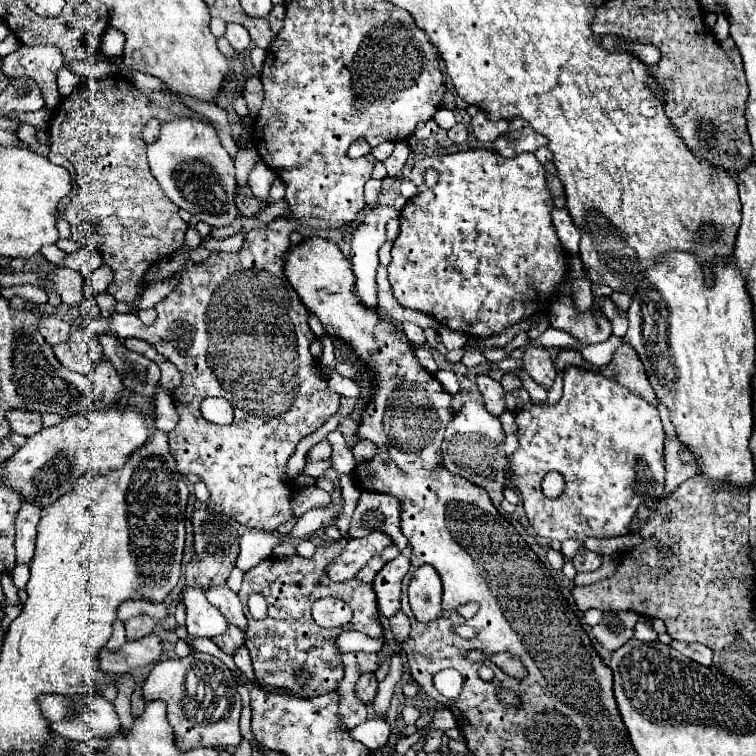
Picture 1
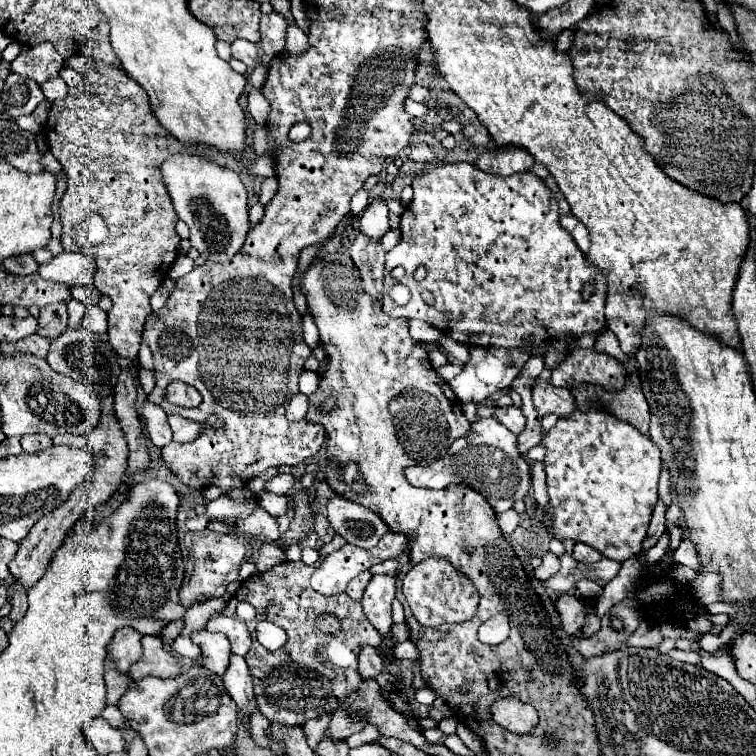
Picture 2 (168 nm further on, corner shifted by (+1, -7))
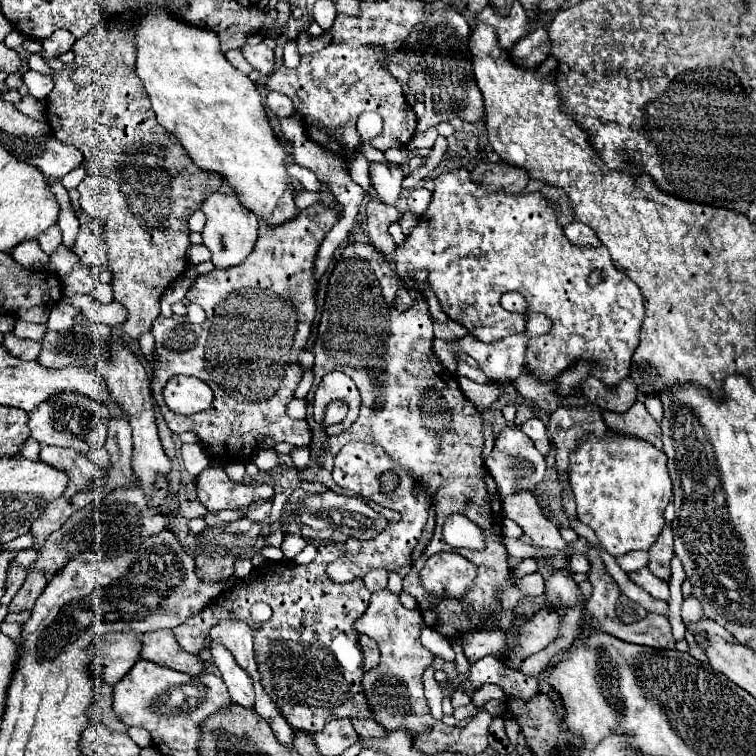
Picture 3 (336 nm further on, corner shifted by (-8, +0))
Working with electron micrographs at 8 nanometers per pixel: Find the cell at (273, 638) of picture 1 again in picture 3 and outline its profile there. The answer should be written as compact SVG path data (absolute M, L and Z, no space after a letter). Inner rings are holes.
M325 541L311 564L303 566L283 560L279 568L253 568L249 578L237 580L223 598L173 628L179 646L191 654L199 654L209 646L209 626L217 624L217 618L249 620L249 608L255 602L265 602L271 606L273 616L267 622L251 624L255 628L255 656L261 684L285 720L295 730L315 734L335 718L373 718L361 682L365 670L359 634L353 628L355 620L369 608L371 592L361 578L349 584L335 584L326 573L327 566L344 552L344 544Z

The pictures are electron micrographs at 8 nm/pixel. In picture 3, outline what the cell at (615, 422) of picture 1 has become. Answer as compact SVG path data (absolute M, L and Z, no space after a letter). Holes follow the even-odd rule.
M613 430L603 438L583 434L569 454L569 480L577 500L579 520L593 528L599 544L611 556L647 550L665 526L663 510L671 502L673 484L665 452L647 440L621 436Z

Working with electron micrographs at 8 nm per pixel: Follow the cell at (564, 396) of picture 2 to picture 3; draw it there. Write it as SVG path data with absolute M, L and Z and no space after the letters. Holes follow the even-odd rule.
M583 404L583 406L561 406L553 414L549 414L547 424L549 438L555 446L557 470L567 472L569 452L575 448L575 442L585 434L593 432L595 436L605 436L607 426L601 420L601 408L597 404Z

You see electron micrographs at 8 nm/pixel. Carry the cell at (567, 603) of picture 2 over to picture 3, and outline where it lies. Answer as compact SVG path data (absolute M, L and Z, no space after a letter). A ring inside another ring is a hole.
M541 608L525 626L519 628L519 640L511 648L511 656L505 664L517 670L527 656L547 648L557 638L563 616L565 612L561 610Z

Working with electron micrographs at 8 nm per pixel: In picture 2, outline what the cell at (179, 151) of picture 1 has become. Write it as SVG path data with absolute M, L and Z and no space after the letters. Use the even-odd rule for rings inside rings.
M172 155L162 163L162 177L178 217L190 227L192 247L206 259L224 263L240 251L250 229L246 189L240 175L198 155Z

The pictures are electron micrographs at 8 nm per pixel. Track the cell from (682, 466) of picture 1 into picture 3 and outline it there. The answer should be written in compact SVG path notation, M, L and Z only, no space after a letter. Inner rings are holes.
M667 524L661 534L657 536L655 544L649 548L649 564L647 568L661 580L669 580L671 570L669 570L669 562L673 556L673 532L671 526Z

